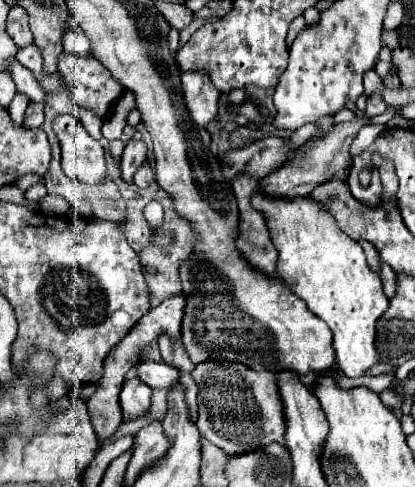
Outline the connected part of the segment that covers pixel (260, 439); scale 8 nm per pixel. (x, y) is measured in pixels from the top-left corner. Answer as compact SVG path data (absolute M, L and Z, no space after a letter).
M204 361L192 369L198 385L198 429L204 439L224 449L228 455L262 449L276 441L284 443L284 413L270 371L254 371L244 363Z

